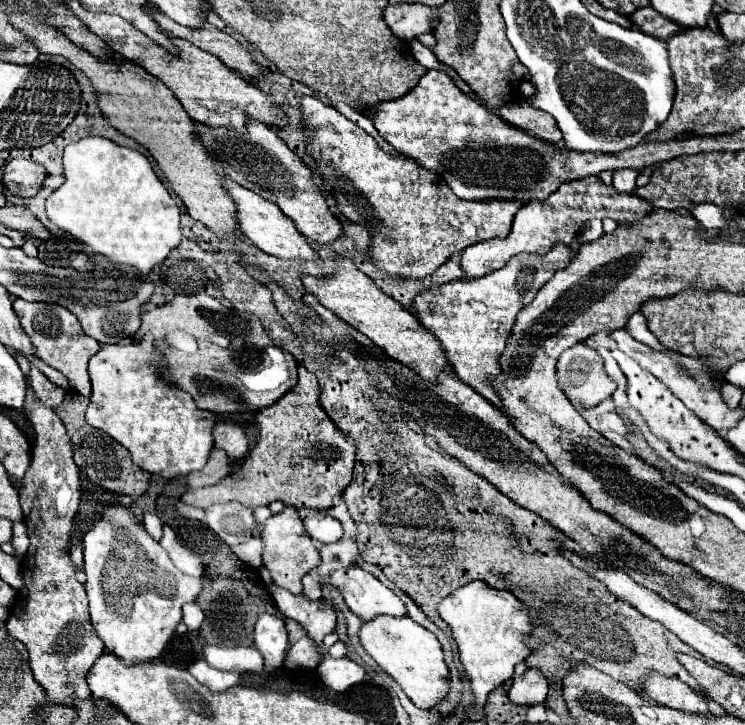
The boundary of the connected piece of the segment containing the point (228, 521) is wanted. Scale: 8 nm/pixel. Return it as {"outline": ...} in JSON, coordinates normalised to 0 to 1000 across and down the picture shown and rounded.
{"outline":[[[305,692],[305,695],[286,695],[275,706],[281,728],[307,753],[340,742],[345,720],[340,714],[337,701],[321,692]]]}

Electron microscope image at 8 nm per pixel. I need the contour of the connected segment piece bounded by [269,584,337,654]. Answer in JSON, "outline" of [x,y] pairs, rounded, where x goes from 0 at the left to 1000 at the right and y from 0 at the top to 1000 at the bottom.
{"outline":[[[361,808],[361,817],[366,828],[372,830],[374,844],[383,852],[399,855],[415,874],[415,880],[423,886],[426,897],[434,902],[434,877],[450,869],[452,847],[444,830],[426,828],[415,830],[409,819],[391,819],[374,808]]]}

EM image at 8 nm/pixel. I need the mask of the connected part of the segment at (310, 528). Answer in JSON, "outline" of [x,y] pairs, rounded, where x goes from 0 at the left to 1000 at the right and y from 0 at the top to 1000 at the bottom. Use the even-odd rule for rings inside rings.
{"outline":[[[420,709],[407,714],[409,726],[412,726],[412,737],[431,750],[447,750],[455,748],[460,739],[460,726],[455,717],[444,714],[444,712],[431,712],[431,709]]]}

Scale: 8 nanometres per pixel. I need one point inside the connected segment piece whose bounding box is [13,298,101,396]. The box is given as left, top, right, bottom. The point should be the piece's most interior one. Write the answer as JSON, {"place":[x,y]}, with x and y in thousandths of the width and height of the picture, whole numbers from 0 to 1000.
{"place":[78,468]}

